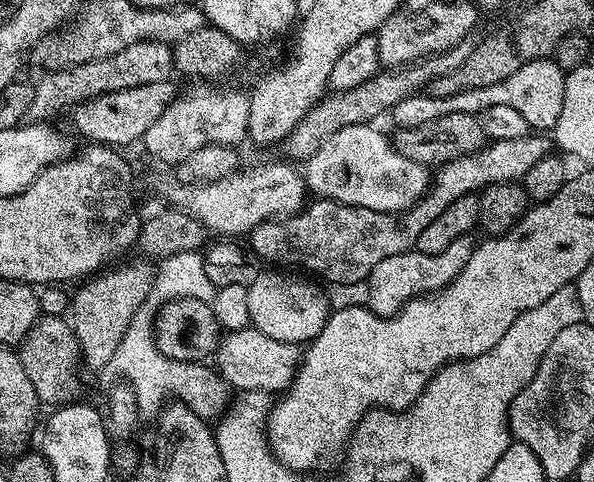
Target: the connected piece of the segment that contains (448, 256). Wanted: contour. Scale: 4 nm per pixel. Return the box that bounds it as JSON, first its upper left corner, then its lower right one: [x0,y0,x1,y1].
[364,236,475,317]

